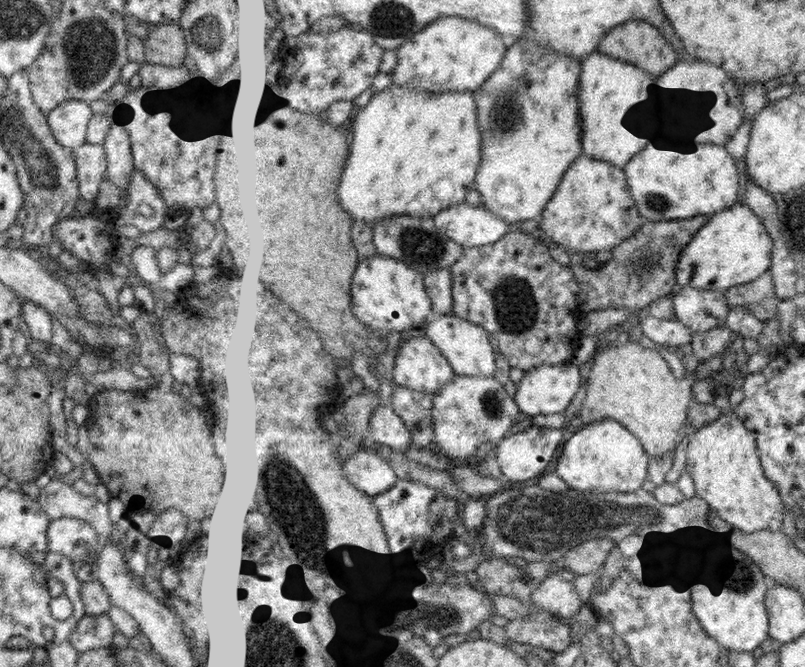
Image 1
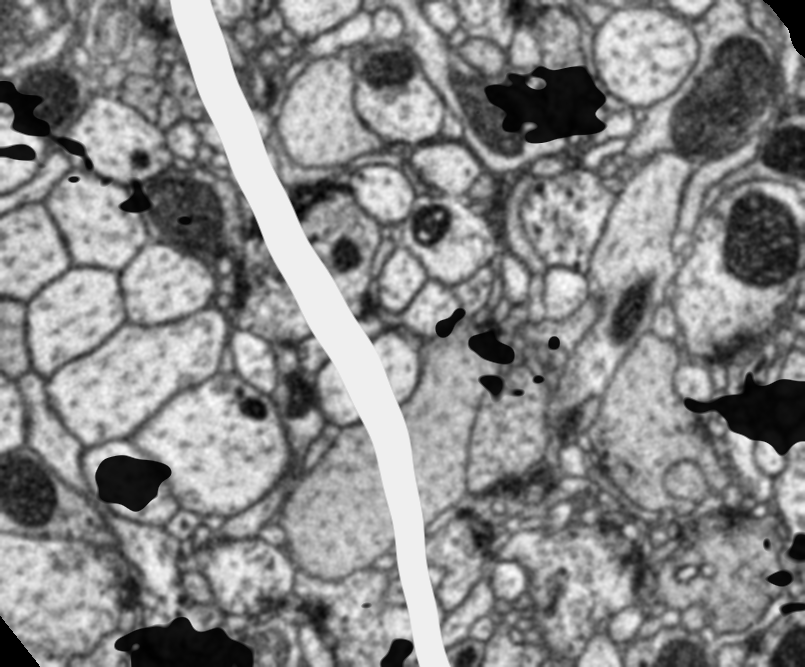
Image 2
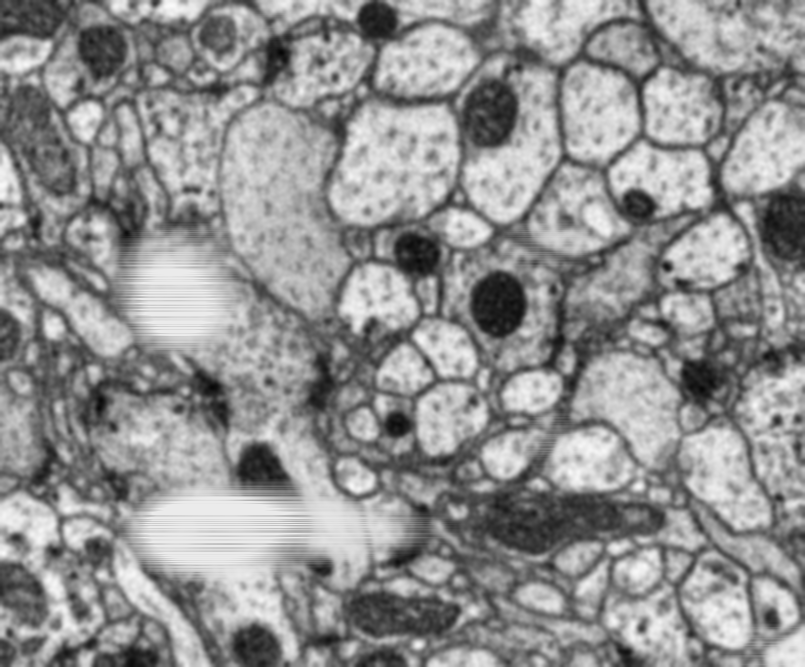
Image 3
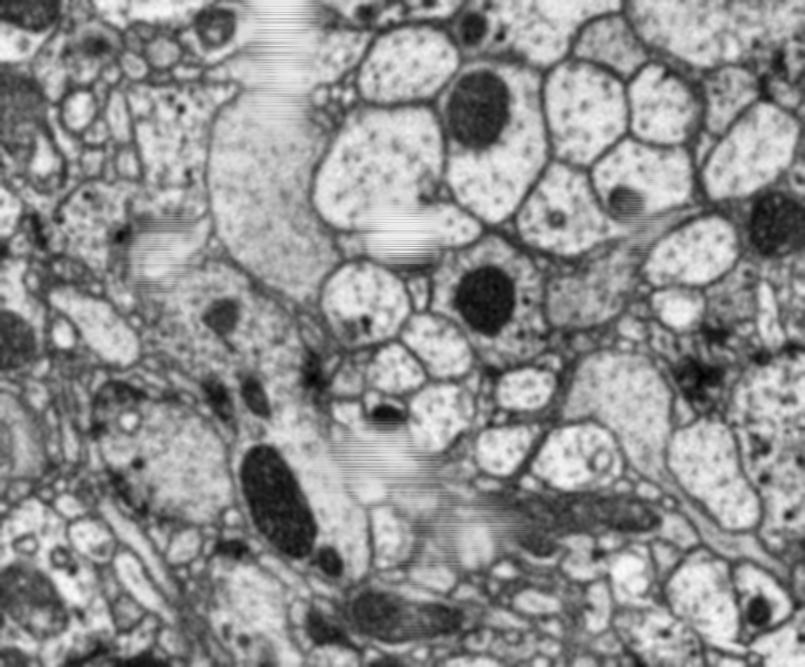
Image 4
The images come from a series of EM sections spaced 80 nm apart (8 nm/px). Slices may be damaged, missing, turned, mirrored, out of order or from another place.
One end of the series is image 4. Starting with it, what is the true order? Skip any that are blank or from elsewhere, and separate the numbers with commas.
4, 3, 1, 2

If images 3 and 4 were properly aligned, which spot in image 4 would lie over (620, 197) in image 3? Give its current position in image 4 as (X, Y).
(612, 192)

